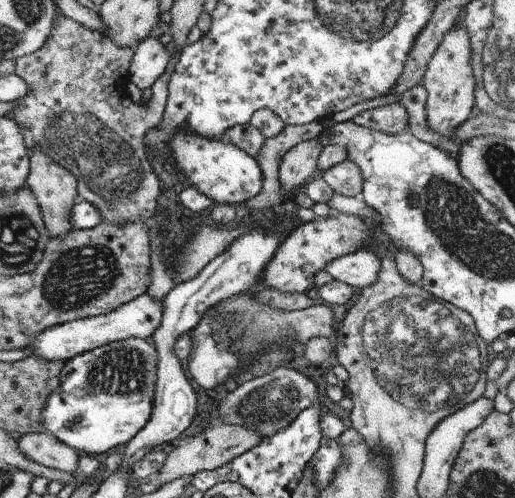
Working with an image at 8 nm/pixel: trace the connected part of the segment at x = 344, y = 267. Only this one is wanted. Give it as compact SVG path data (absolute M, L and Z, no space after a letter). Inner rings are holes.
M371 248L355 251L330 261L324 271L333 280L347 283L356 290L372 285L380 271L380 257Z

